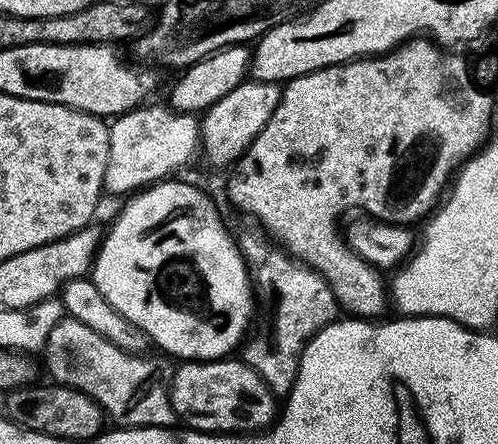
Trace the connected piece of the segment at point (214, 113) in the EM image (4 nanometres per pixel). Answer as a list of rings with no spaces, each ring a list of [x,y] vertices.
[[[247,79],[240,83],[240,87],[228,91],[220,103],[205,110],[200,117],[200,141],[204,153],[206,149],[207,159],[214,165],[229,166],[237,162],[250,144],[269,126],[266,124],[276,117],[281,98],[282,85],[273,81]]]

